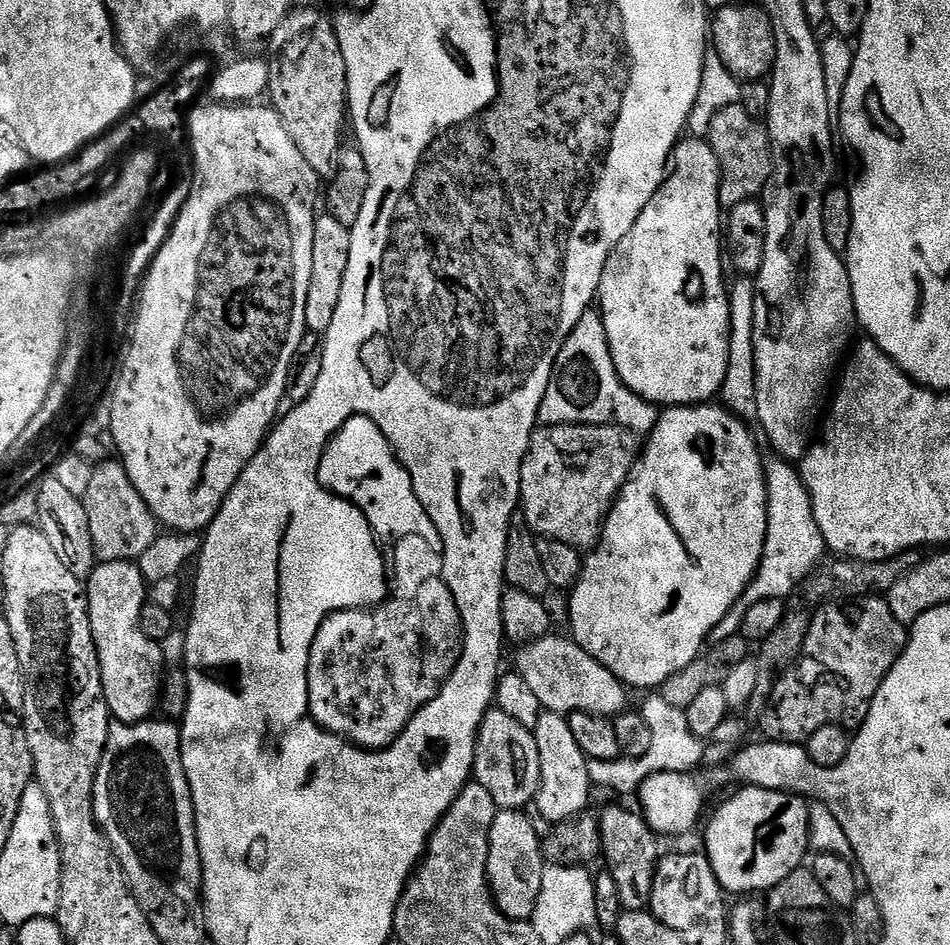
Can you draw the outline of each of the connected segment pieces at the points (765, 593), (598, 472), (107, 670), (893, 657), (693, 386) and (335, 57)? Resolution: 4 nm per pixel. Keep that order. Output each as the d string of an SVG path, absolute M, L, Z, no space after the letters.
M768 454L764 456L764 476L768 495L768 525L762 562L758 566L756 577L749 582L742 598L731 608L731 613L722 618L722 622L711 632L708 639L711 645L721 644L726 639L739 635L742 621L748 609L755 603L770 598L787 601L804 581L817 571L821 563L819 560L826 556L822 530L818 530L810 494L802 482L797 465L780 455Z
M617 424L537 427L520 471L522 515L528 527L537 537L591 549L637 459L638 437Z
M131 560L97 563L86 581L86 595L108 710L121 724L143 724L158 708L166 671L164 652L160 649L163 647L142 634L140 611L146 603L146 581L139 563Z
M857 596L836 598L833 604L821 603L811 613L810 630L806 634L800 658L777 680L772 687L768 708L764 711L762 723L769 741L777 744L803 745L822 726L838 726L849 730L859 729L870 714L872 700L878 694L884 679L904 653L908 644L909 629L890 610L887 599L879 596Z
M684 138L676 145L674 164L675 167L665 175L662 186L656 191L654 198L650 198L650 202L646 202L642 214L638 214L638 222L634 222L634 226L630 226L626 238L622 238L622 242L618 242L618 246L614 246L606 266L602 270L598 293L598 311L604 318L606 338L610 346L610 354L614 358L614 370L618 370L618 378L634 394L638 394L643 400L649 400L651 404L657 406L706 404L715 401L720 395L722 382L726 382L726 366L730 362L730 302L728 301L729 289L726 284L724 288L726 264L722 259L720 159L714 154L712 145L708 143L707 139Z
M300 8L288 13L288 17L274 30L270 37L272 57L267 57L271 75L270 92L276 95L270 100L271 107L284 119L284 125L290 130L294 142L306 162L314 166L314 174L318 174L321 181L327 182L338 174L341 155L346 147L344 128L346 132L346 113L348 112L348 71L346 58L342 58L342 46L336 37L336 26L316 8Z

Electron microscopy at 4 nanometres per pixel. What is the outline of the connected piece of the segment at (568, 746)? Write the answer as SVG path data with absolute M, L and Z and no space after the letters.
M544 710L538 718L534 735L542 766L540 793L535 798L535 807L540 807L541 814L552 820L548 822L563 822L581 815L594 793L594 785L589 757L585 756L582 746L578 746L578 738L574 738L574 730L570 730L568 725L568 716Z

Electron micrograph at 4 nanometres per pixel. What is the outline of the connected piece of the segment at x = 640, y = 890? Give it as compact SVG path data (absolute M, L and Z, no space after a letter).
M608 808L604 813L599 813L598 819L604 846L602 856L605 861L608 859L608 868L612 871L616 892L620 895L619 907L629 912L643 912L652 902L656 867L660 865L662 859L659 844L661 841L639 811Z

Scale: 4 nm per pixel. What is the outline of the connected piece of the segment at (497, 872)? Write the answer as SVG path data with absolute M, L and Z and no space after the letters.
M506 808L497 811L494 826L490 826L490 854L488 855L488 884L492 887L492 898L511 920L531 921L535 917L540 903L538 894L542 894L542 874L546 867L544 846L541 833L536 833L536 824L524 810Z

